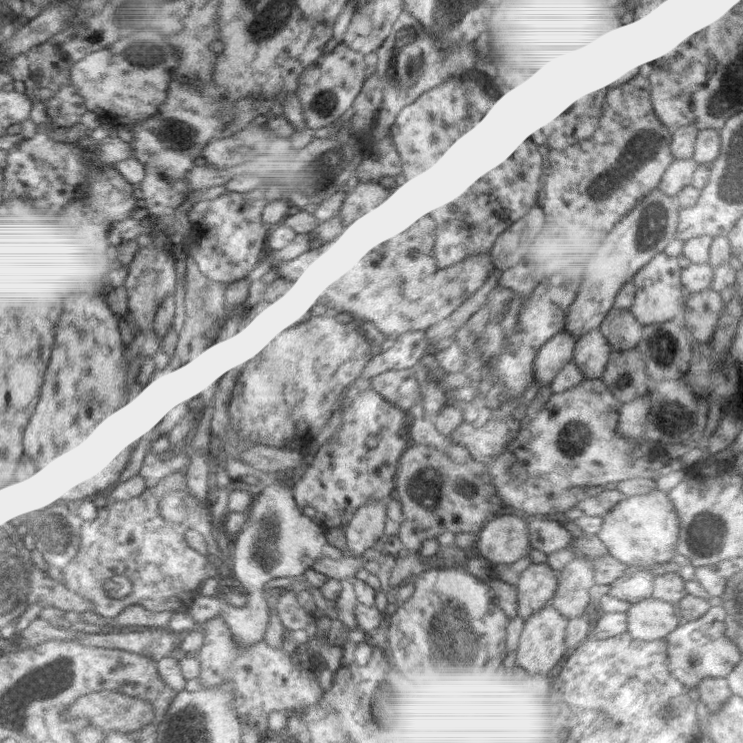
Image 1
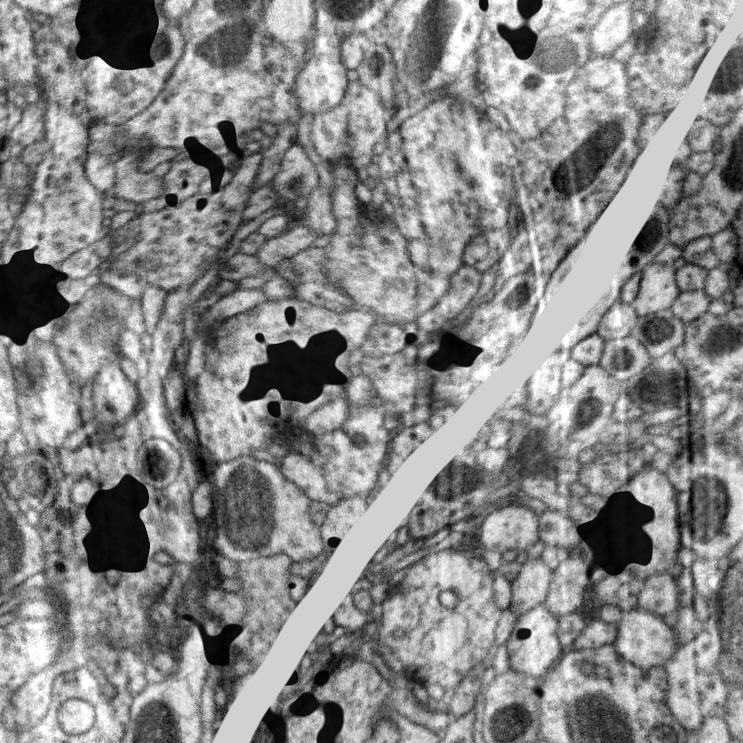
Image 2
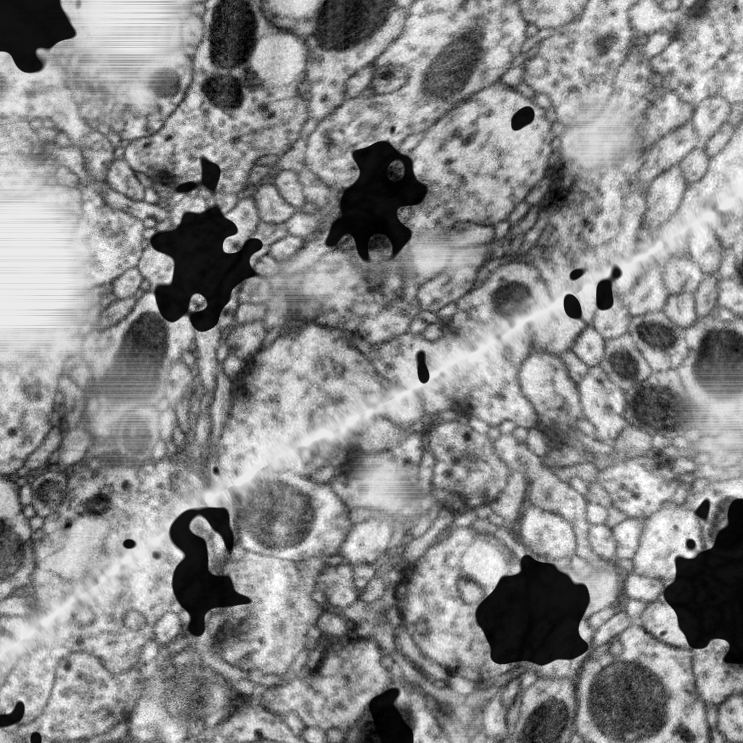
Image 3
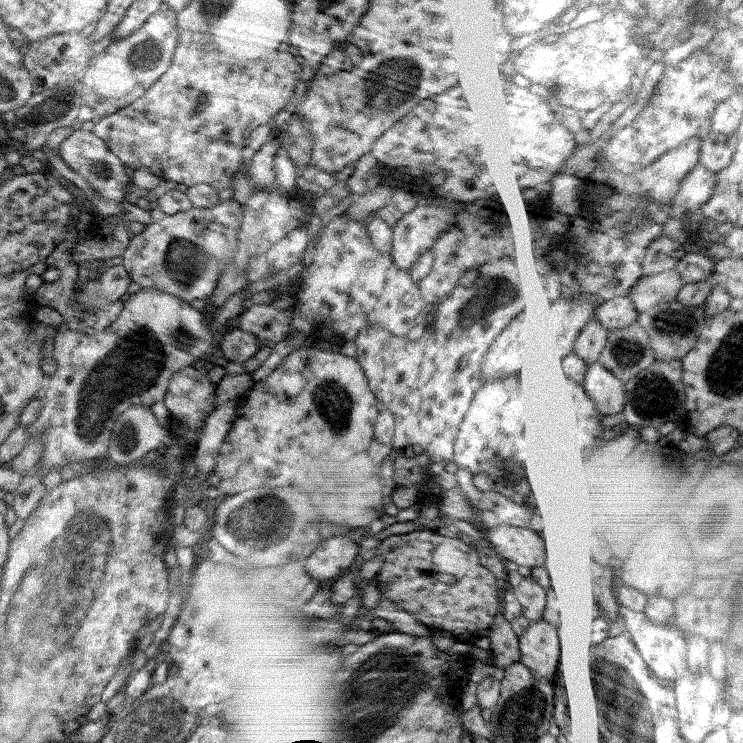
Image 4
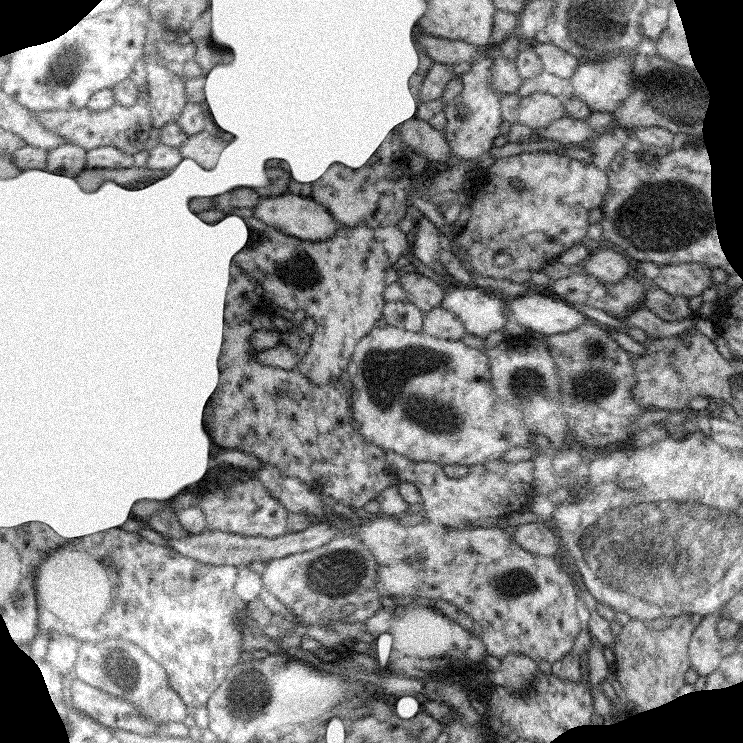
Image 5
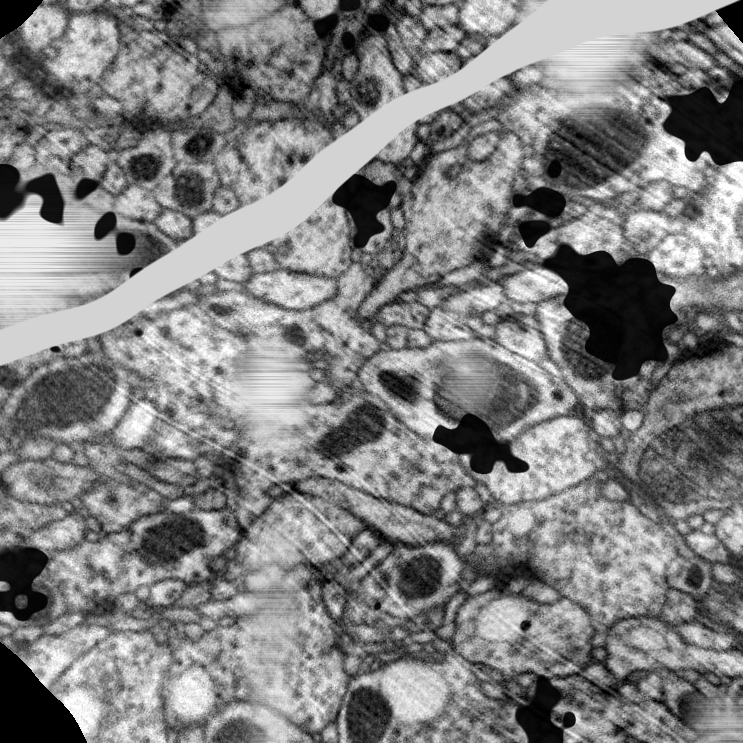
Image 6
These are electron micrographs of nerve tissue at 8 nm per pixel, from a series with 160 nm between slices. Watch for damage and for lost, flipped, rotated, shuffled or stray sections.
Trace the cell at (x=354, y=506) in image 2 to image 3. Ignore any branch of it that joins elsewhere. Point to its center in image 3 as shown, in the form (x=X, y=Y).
(x=367, y=541)

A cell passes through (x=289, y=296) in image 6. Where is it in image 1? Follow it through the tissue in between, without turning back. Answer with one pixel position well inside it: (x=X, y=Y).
(x=636, y=239)

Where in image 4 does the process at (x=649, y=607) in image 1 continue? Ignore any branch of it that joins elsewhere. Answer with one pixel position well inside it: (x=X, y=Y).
(x=665, y=651)

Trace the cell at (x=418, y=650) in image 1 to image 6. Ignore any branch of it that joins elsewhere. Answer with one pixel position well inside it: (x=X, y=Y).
(x=448, y=224)

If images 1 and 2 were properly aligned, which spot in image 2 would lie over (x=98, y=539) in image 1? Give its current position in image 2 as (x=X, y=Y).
(x=80, y=495)

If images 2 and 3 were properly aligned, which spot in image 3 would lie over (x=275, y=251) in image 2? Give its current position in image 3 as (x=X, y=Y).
(x=285, y=272)

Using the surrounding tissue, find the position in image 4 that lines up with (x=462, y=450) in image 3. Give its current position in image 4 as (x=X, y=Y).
(x=415, y=476)

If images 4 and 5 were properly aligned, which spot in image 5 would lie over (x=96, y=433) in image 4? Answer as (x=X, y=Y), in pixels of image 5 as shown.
(x=531, y=579)

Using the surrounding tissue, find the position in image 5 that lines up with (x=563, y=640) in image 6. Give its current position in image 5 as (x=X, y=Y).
(x=473, y=663)

